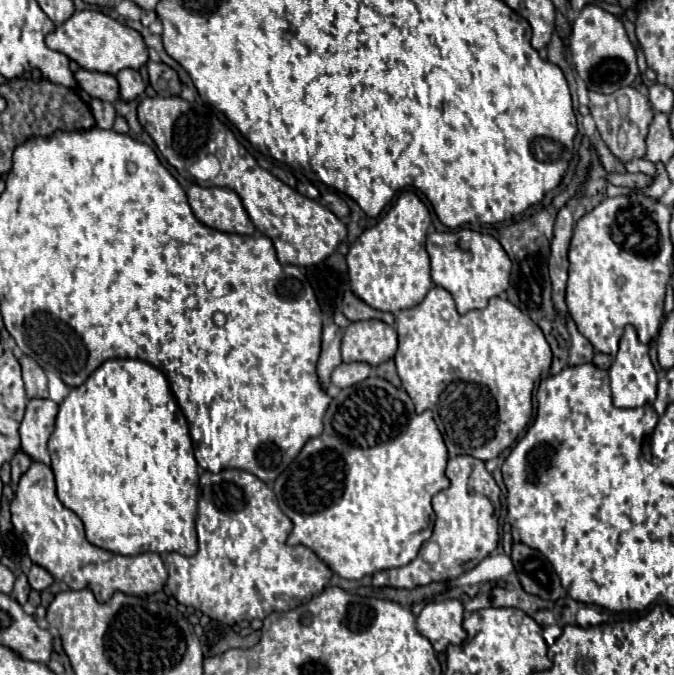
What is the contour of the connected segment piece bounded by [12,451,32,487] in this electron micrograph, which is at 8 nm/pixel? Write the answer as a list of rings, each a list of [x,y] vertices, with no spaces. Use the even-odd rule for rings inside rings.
[[[18,451],[18,453],[14,455],[14,459],[12,459],[12,485],[14,485],[14,487],[18,485],[20,475],[24,475],[24,471],[28,471],[30,463],[32,463],[32,461],[30,461],[28,455],[24,455],[22,451]]]

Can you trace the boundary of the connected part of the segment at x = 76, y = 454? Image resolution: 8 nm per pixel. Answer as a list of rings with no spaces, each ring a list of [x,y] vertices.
[[[110,359],[102,363],[84,385],[72,389],[60,403],[56,429],[50,441],[48,449],[52,455],[58,499],[82,519],[86,539],[92,545],[118,555],[176,551],[190,557],[198,551],[194,527],[200,491],[198,463],[194,459],[188,421],[162,371],[140,359]]]

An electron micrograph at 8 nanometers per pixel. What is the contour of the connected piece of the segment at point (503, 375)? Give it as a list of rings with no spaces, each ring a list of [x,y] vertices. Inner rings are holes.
[[[432,287],[422,303],[400,311],[394,325],[398,331],[394,361],[402,387],[410,395],[416,411],[430,409],[434,413],[448,455],[472,455],[488,461],[508,449],[530,421],[534,383],[552,365],[552,351],[540,327],[504,297],[492,297],[484,309],[458,315],[452,295],[442,287]]]

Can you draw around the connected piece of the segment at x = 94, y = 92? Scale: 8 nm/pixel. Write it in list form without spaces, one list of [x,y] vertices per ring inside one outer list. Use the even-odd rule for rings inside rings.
[[[78,69],[74,73],[78,85],[90,95],[98,97],[100,101],[118,101],[120,99],[120,85],[116,83],[114,75],[108,73],[98,73],[98,71],[88,71],[88,69]]]

